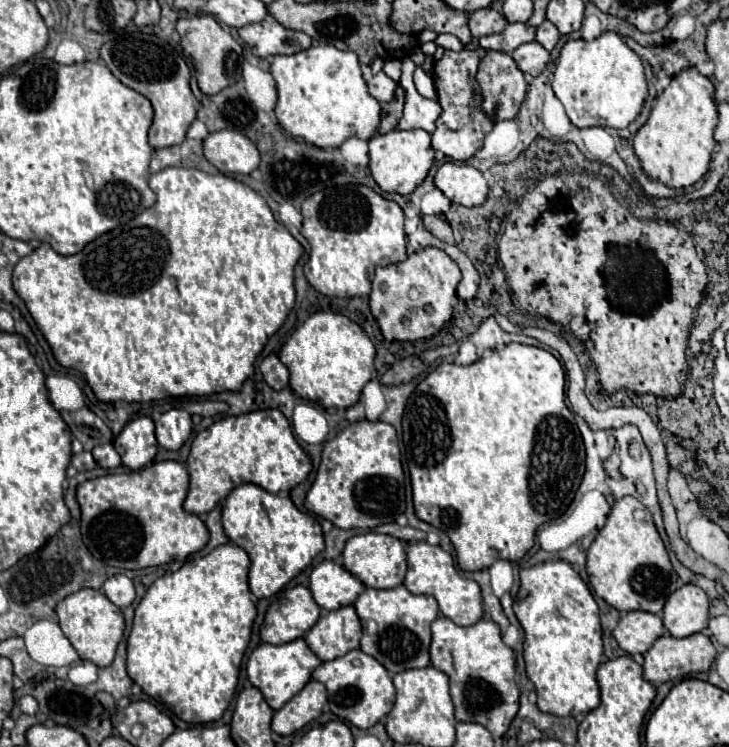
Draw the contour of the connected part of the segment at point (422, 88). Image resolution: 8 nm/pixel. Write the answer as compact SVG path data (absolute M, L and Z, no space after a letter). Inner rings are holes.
M421 67L415 69L415 89L417 89L423 97L427 97L427 99L437 99L435 83L433 83L433 79L431 79Z

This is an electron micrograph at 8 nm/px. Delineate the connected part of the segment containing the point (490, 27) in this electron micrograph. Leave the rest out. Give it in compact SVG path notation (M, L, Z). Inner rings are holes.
M485 7L485 9L477 9L469 13L469 29L475 39L493 35L493 33L501 33L505 25L507 25L505 17L493 7Z

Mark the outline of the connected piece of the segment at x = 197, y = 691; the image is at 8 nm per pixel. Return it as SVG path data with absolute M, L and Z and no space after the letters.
M235 543L219 545L209 555L189 559L179 571L153 581L135 609L133 629L127 639L127 673L153 701L163 703L187 723L217 721L235 693L241 659L257 615L247 585L249 563L249 555Z

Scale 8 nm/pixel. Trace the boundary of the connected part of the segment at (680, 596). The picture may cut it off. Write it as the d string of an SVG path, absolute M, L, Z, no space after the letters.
M689 583L669 595L663 607L663 625L665 629L681 639L693 633L699 633L707 627L709 621L709 599L703 589Z

